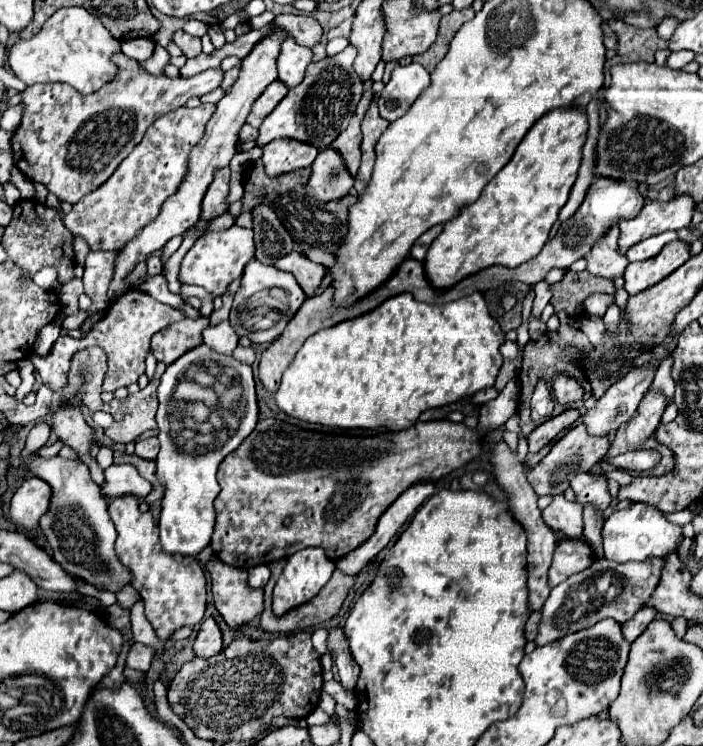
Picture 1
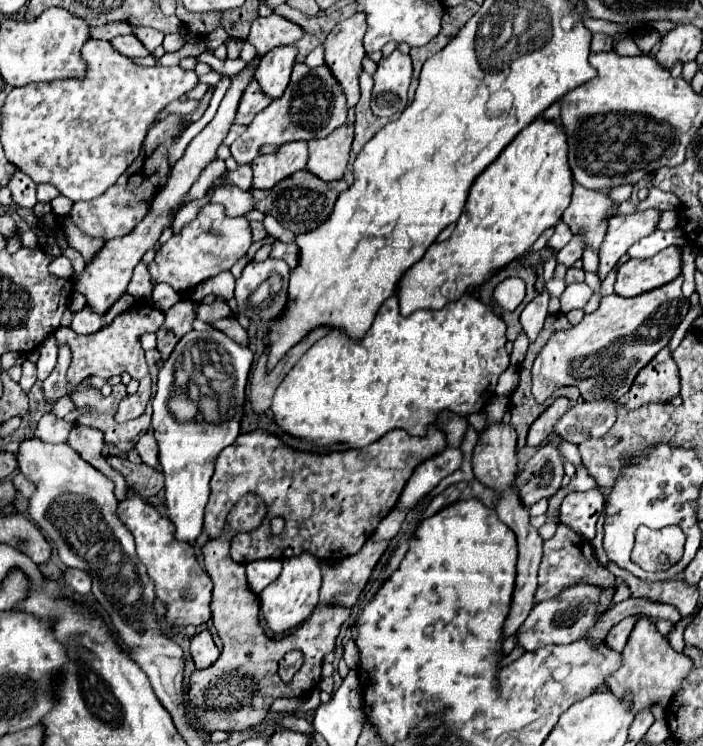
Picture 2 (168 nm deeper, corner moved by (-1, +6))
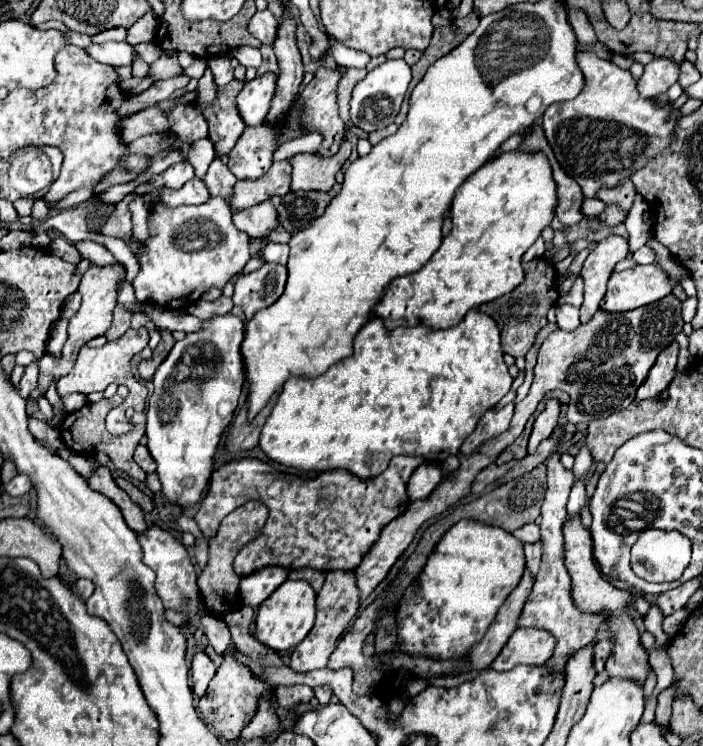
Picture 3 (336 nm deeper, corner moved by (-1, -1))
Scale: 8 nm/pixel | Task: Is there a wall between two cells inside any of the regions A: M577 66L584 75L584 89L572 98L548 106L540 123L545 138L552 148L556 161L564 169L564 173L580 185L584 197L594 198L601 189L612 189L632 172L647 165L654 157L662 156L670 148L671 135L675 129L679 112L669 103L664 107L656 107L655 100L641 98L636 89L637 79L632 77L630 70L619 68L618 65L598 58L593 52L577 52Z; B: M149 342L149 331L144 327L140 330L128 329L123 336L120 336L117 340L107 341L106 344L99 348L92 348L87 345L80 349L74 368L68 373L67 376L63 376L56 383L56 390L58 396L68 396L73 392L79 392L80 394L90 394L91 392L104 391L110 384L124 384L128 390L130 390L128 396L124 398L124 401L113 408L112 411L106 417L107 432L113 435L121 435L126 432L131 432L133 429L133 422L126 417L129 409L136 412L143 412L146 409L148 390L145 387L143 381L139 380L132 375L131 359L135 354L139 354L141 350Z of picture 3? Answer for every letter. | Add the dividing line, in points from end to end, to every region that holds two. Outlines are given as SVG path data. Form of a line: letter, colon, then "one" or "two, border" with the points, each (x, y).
A: one
B: one

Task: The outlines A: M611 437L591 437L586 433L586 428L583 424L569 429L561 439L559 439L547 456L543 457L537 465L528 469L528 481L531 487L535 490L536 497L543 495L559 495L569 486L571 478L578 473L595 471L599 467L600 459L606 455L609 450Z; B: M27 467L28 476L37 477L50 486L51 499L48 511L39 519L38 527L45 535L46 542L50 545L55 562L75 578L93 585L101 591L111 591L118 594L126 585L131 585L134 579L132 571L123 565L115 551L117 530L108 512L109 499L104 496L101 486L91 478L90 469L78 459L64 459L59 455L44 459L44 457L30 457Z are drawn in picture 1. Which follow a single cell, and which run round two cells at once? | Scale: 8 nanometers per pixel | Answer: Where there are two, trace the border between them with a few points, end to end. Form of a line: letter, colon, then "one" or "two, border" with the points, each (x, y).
A: one
B: one

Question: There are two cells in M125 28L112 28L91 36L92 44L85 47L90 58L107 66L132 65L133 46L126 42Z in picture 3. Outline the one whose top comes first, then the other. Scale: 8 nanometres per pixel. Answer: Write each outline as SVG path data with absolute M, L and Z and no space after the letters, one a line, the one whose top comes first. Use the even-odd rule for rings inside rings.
M112 28L105 32L99 32L99 34L95 34L91 36L92 43L94 44L102 44L105 42L121 42L126 41L126 29L125 28Z
M126 41L92 43L84 49L90 58L107 66L126 66L127 64L132 65L133 62L133 46L130 46Z

